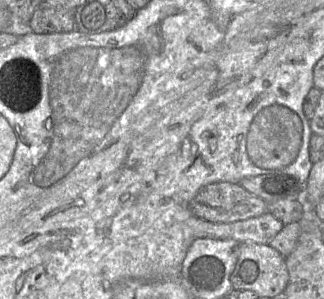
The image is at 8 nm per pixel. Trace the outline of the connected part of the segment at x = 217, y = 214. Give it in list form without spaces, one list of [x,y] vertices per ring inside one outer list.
[[[214,182],[203,186],[190,202],[193,215],[215,223],[231,223],[260,216],[266,212],[267,202],[243,188],[239,183]]]

